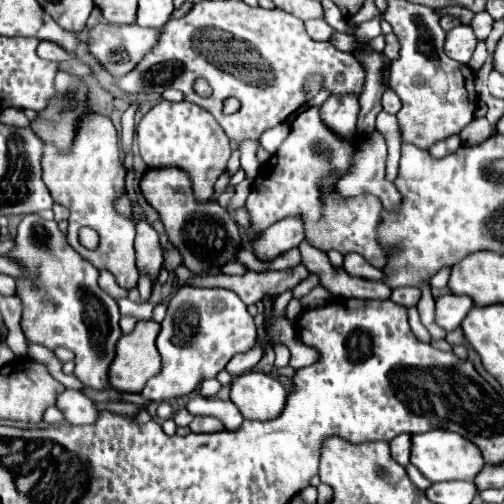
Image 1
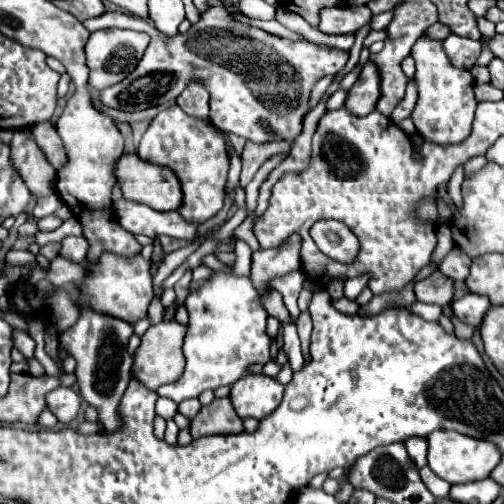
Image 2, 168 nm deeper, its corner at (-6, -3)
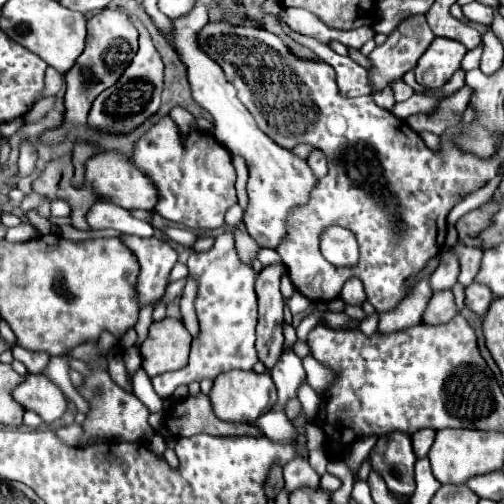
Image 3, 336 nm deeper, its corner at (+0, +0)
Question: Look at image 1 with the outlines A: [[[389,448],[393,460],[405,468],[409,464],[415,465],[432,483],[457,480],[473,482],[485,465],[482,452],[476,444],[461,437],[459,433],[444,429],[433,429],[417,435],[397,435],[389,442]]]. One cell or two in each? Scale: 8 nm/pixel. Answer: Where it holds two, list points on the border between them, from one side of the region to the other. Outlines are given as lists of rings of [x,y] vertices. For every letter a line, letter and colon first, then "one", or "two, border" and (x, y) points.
A: two, border (411, 435), (409, 457), (411, 463)

